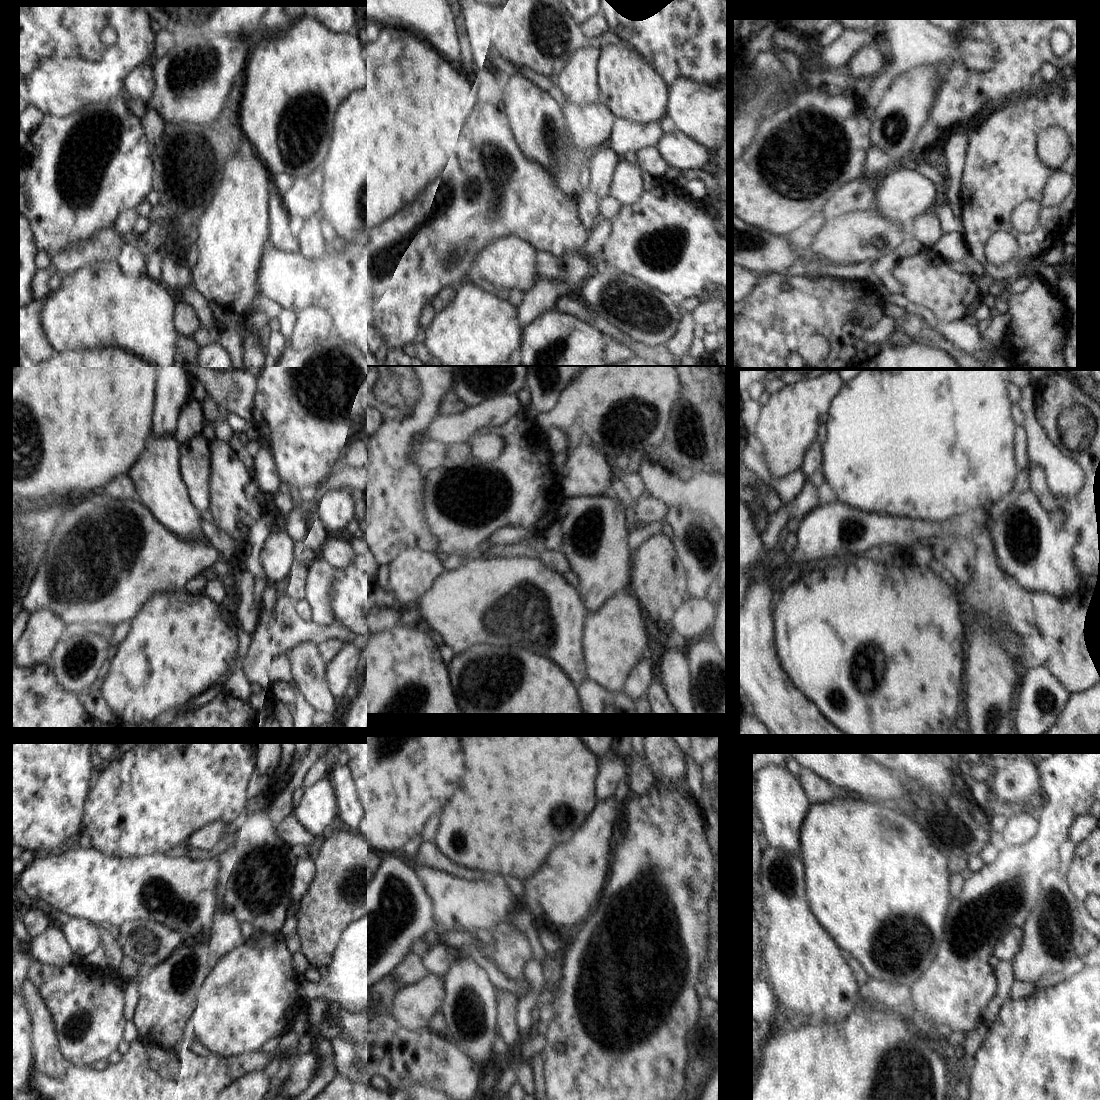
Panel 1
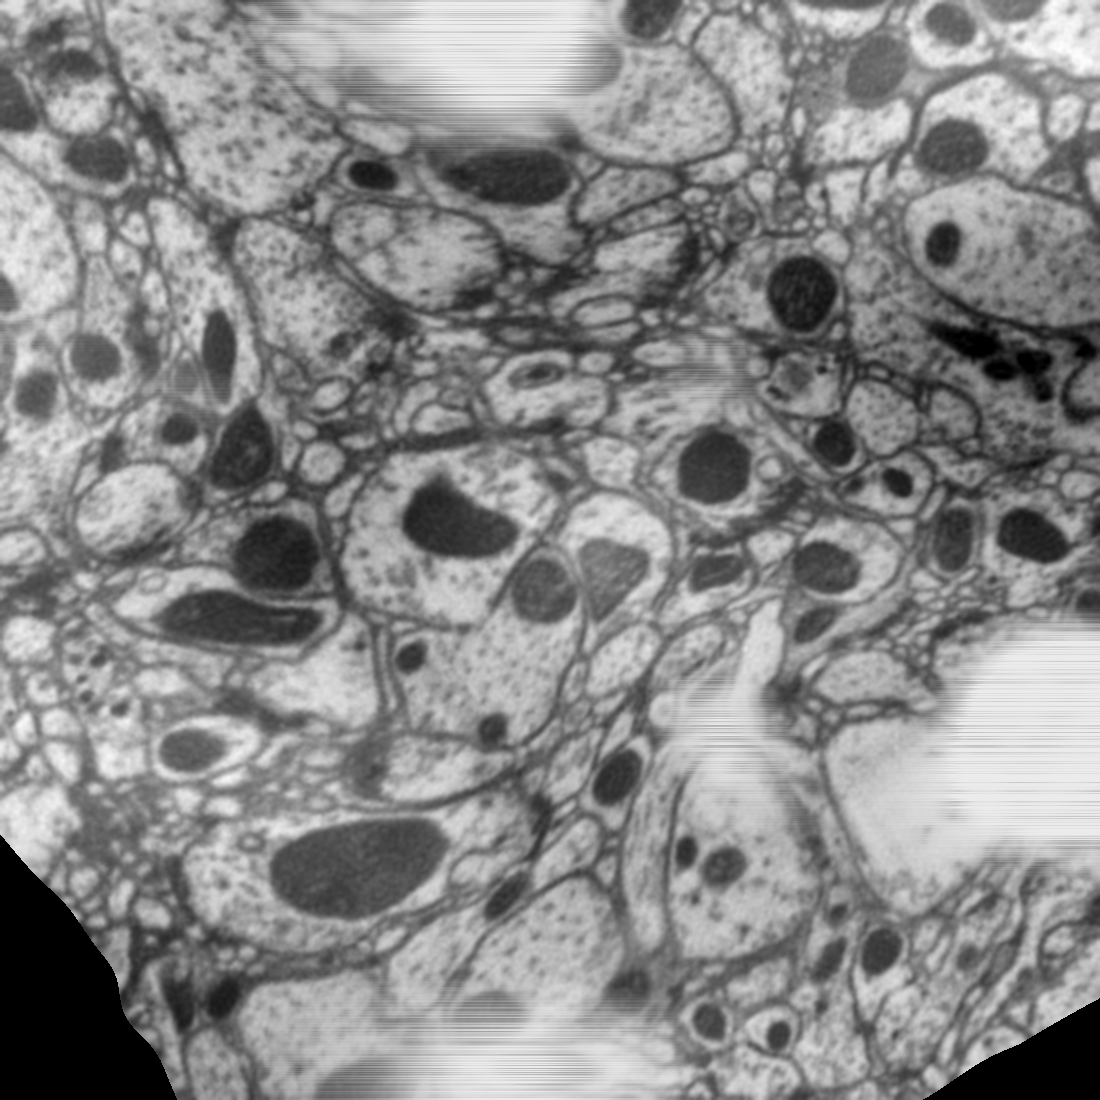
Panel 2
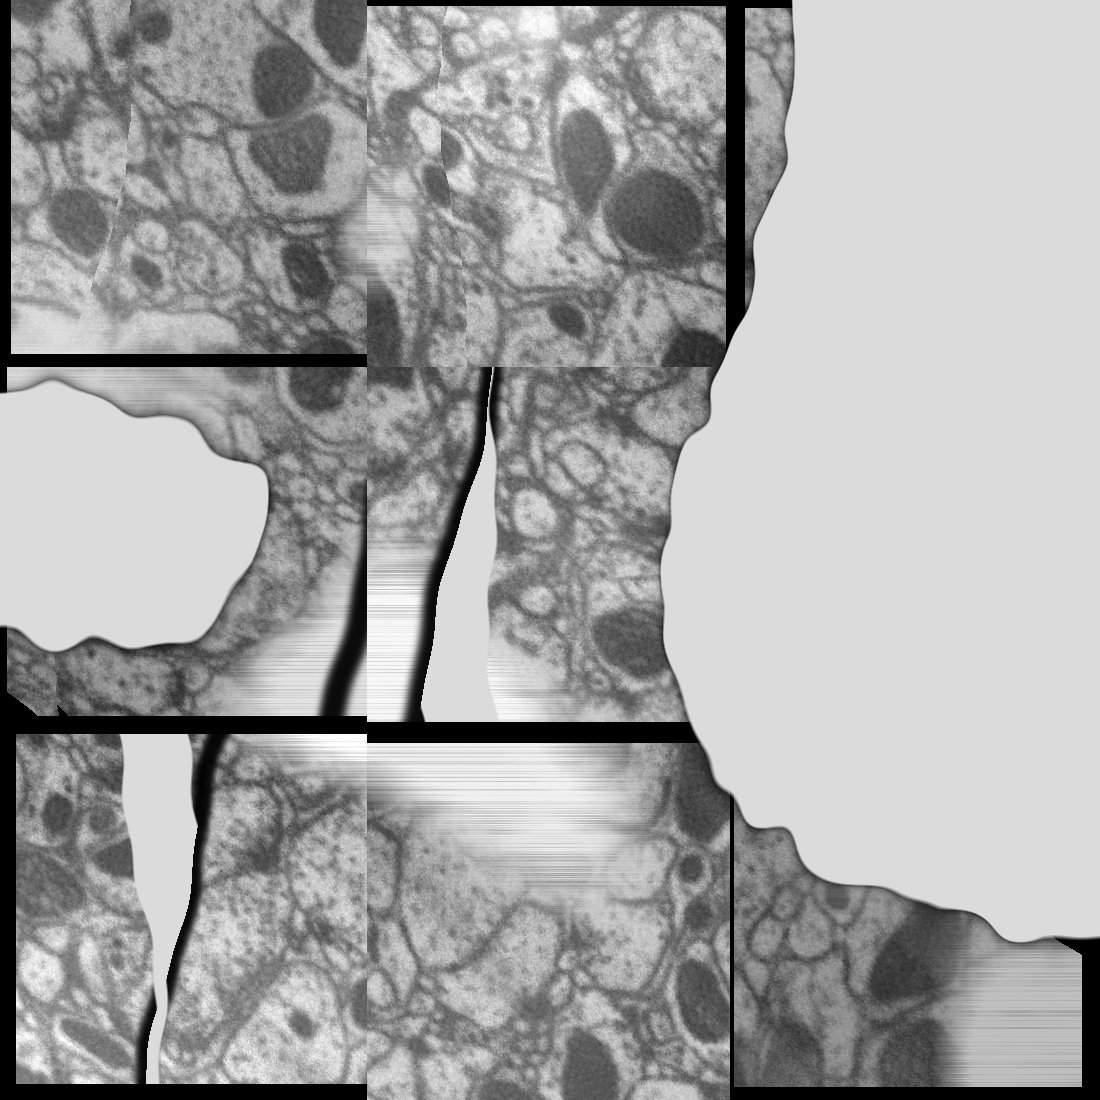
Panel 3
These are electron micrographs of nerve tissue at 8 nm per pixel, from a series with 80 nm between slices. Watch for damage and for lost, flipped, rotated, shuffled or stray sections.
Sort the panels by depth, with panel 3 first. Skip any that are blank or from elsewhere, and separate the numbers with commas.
3, 2, 1

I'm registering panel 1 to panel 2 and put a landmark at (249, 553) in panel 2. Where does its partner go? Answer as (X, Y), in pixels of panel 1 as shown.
(343, 906)

